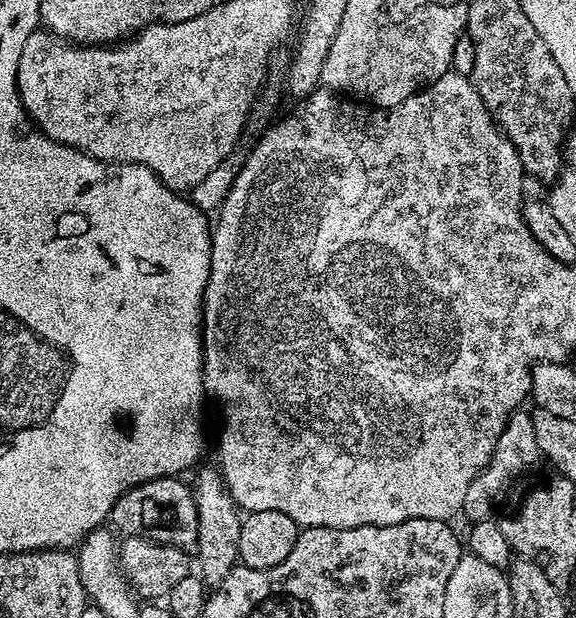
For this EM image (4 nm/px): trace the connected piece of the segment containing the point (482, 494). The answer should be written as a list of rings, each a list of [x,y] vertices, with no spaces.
[[[518,410],[509,415],[505,422],[505,429],[499,434],[495,450],[487,462],[487,466],[467,486],[467,498],[463,498],[461,512],[469,522],[474,520],[488,520],[494,515],[493,507],[497,499],[512,486],[517,480],[517,475],[524,470],[528,464],[542,459],[539,450],[539,442],[535,442],[535,422],[528,411]]]

